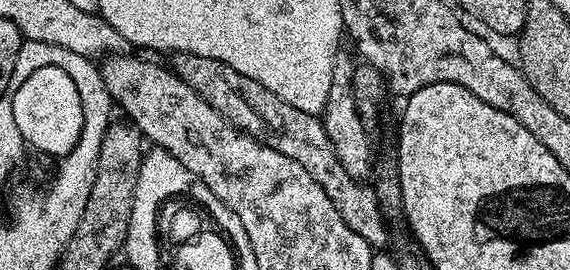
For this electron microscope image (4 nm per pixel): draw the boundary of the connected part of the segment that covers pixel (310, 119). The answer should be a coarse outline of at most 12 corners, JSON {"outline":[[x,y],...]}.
{"outline":[[207,56],[171,69],[236,130],[310,170],[351,232],[389,242],[320,117]]}

